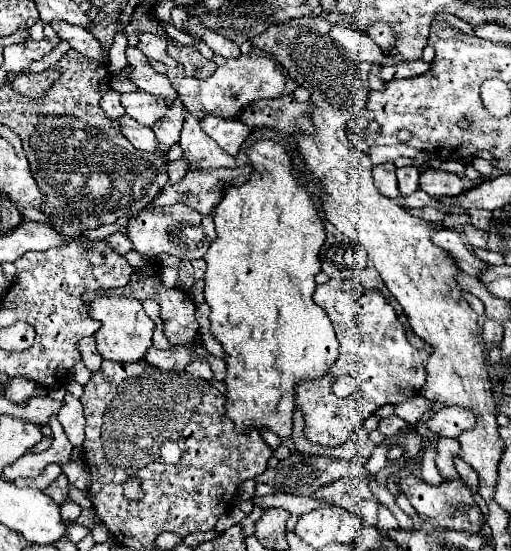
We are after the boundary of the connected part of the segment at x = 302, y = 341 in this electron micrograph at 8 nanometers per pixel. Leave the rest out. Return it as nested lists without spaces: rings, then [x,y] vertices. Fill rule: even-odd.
[[[260,138],[246,150],[246,156],[254,168],[248,182],[242,186],[224,186],[222,200],[214,208],[218,238],[212,242],[204,258],[208,264],[204,276],[204,298],[212,308],[212,334],[226,350],[226,416],[242,432],[248,426],[256,430],[266,426],[280,438],[286,438],[292,434],[294,386],[300,380],[326,374],[326,368],[338,358],[338,340],[328,312],[312,300],[316,288],[314,278],[322,272],[318,252],[326,240],[326,216],[316,208],[314,198],[322,202],[324,190],[304,164],[300,164],[298,176],[292,174],[292,152],[282,142]]]

